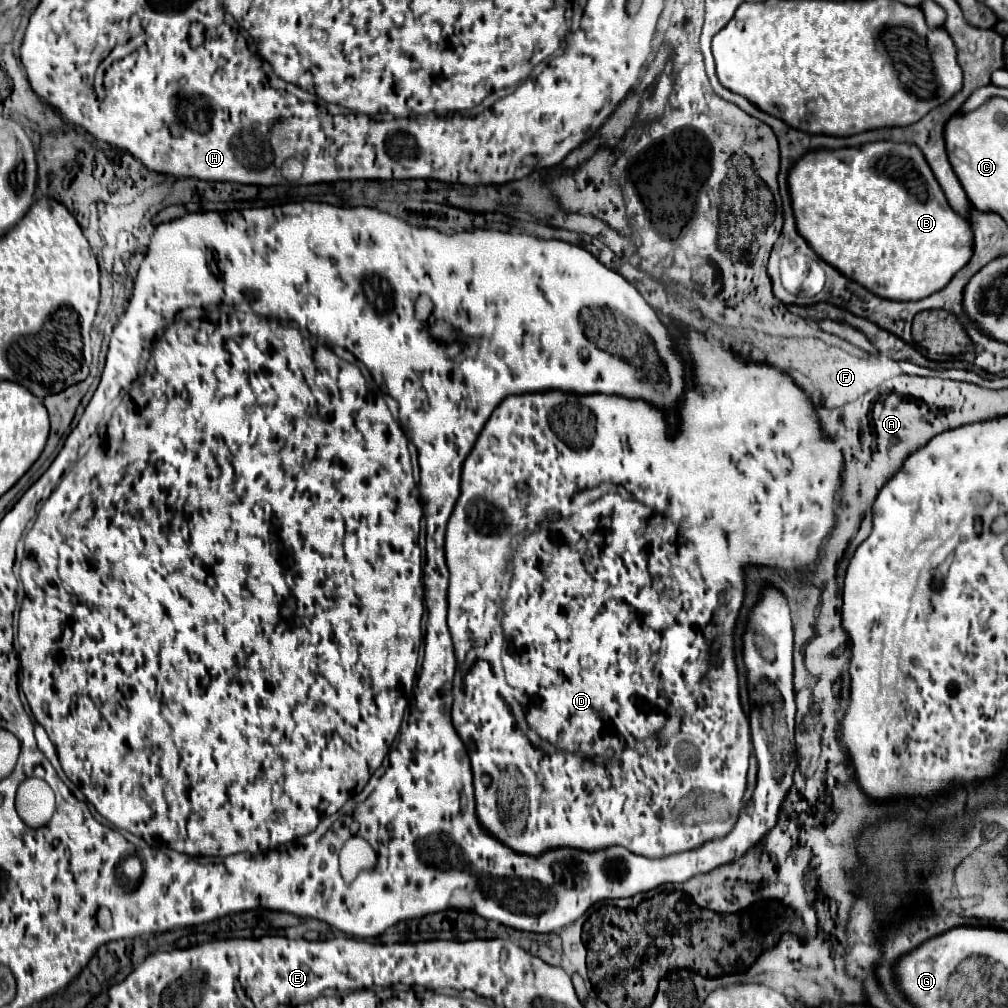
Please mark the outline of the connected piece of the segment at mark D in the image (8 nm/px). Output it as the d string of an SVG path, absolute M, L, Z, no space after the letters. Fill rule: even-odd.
M689 329L689 331L687 331L687 337L685 337L685 339L677 339L677 347L679 347L679 351L681 351L681 353L683 353L683 355L685 355L685 353L687 353L687 355L685 355L685 357L687 357L687 359L689 359L689 361L691 361L691 363L693 363L693 367L695 367L695 369L693 369L693 383L691 383L691 385L687 385L687 393L685 393L685 403L683 403L683 407L681 407L681 425L679 425L679 429L677 429L677 433L675 433L675 435L673 435L673 437L669 437L669 435L667 435L667 423L665 423L665 417L663 417L663 415L661 415L661 413L659 413L659 411L657 411L657 409L655 409L655 407L651 407L651 405L649 405L649 403L645 403L645 401L631 401L631 399L623 399L623 397L615 397L615 395L581 395L581 397L575 397L575 395L567 395L567 393L561 393L561 391L547 391L547 393L535 393L535 395L531 395L531 393L527 393L527 395L511 395L511 397L507 397L507 399L503 399L503 403L501 403L501 405L499 405L499 407L497 407L497 409L495 409L495 411L493 411L493 413L491 413L491 419L489 419L489 421L487 421L487 423L485 423L485 427L483 427L483 431L481 431L481 435L479 435L479 439L477 439L477 443L475 443L475 447L473 447L473 449L471 449L471 453L469 453L469 457L467 457L467 459L465 459L465 463L463 463L463 473L461 473L461 497L459 497L459 501L457 501L457 505L455 505L455 511L453 511L453 515L451 515L451 519L449 519L449 521L448 521L448 524L447 524L447 529L446 529L446 534L445 534L445 558L446 558L446 564L447 564L447 567L448 567L448 570L449 570L449 573L451 573L451 577L449 577L449 586L448 586L448 592L447 592L447 600L448 600L448 614L447 614L447 624L448 624L448 628L449 628L449 631L451 631L451 637L453 637L453 645L455 645L455 657L457 657L457 671L455 671L455 681L453 681L453 697L455 697L455 701L453 701L453 727L455 727L455 731L457 731L457 733L459 733L459 737L461 737L461 739L463 739L463 743L465 743L465 747L467 747L467 753L469 753L469 759L471 759L471 769L473 769L473 785L475 785L475 799L477 799L477 817L479 817L479 821L481 821L481 825L483 825L483 827L485 827L485 829L487 829L487 831L489 831L489 833L493 833L493 835L495 835L495 837L497 837L497 839L501 839L501 841L503 841L503 843L507 843L507 847L511 847L511 849L513 849L513 851L517 851L517 853L527 853L527 855L541 855L541 851L547 851L547 849L553 849L553 847L573 847L573 849L585 849L585 851L597 851L597 849L603 849L603 847L611 847L611 845L621 845L621 847L625 847L625 849L631 849L631 853L639 853L639 855L645 855L645 857L667 857L667 855L673 855L673 853L681 853L681 851L687 851L687 849L695 849L695 847L699 847L699 845L703 845L703 843L705 843L705 841L711 841L711 839L715 839L715 837L723 837L723 835L727 835L727 833L729 833L729 831L731 831L731 829L733 829L733 825L735 825L735 821L737 821L737 815L739 815L739 809L741 809L741 805L743 805L743 803L741 803L741 801L743 801L743 793L745 793L745 783L747 783L747 767L749 767L749 755L751 755L751 737L749 737L749 719L747 719L747 715L745 715L745 711L743 711L743 707L741 707L741 703L739 703L739 685L737 685L737 669L735 669L735 659L733 659L733 631L734 631L734 627L735 627L735 625L736 625L736 621L737 621L737 618L738 618L738 616L739 616L739 613L740 613L740 610L741 610L741 608L742 608L742 605L743 605L743 591L745 591L745 588L746 588L746 584L745 584L745 578L744 578L744 569L745 569L745 565L751 565L751 563L753 563L753 565L767 565L767 567L775 567L775 569L781 569L781 571L797 571L797 569L803 569L803 567L805 567L805 565L813 565L813 563L815 563L815 561L817 561L817 559L819 559L819 547L821 547L821 543L823 543L823 541L825 541L825 539L827 539L827 535L829 535L829 531L831 531L831 529L833 529L833 525L835 525L835 511L833 511L833 509L835 509L835 497L837 497L837 491L839 491L839 485L841 485L841 461L843 461L843 457L841 457L841 449L839 449L839 445L837 445L837 441L833 441L833 439L823 439L823 435L821 435L821 429L819 429L819 419L817 419L817 415L815 415L815 409L813 409L813 405L811 405L811 401L809 401L809 397L807 397L807 395L805 395L805 393L803 393L803 391L801 391L801 389L799 389L799 387L797 387L797 385L795 385L795 383L793 383L793 381L791 381L791 379L789 379L789 377L787 377L787 375L785 375L785 373L783 373L783 371L781 371L781 369L777 369L777 367L771 367L771 365L761 365L761 363L749 363L749 361L743 361L743 359L741 359L741 357L737 357L737 355L735 355L735 353L733 353L733 351L731 351L731 349L729 349L729 347L725 347L725 345L721 345L721 343L719 343L719 341L709 341L709 339L705 339L705 335L701 335L701 333L697 333L697 331L695 331L695 329ZM585 491L593 491L593 495L595 495L595 497L599 497L599 499L597 499L597 503L593 503L593 501L591 501L591 503L585 503L585 505L575 505L575 501L573 501L573 499L575 499L575 497L577 497L577 495L581 495L581 493L585 493ZM719 605L723 605L723 607L725 607L725 611L727 611L727 619L725 619L725 623L723 623L723 629L721 629L721 633L719 633L719 635L717 635L717 639L715 639L715 641L717 641L717 643L719 643L719 647L717 647L717 651L713 651L713 649L715 649L715 645L713 645L713 639L711 639L711 641L709 641L709 639L705 639L705 635L703 635L703 629L705 629L705 625L709 625L709 623L711 623L711 617L713 617L713 611L715 611L715 609L717 609L717 607L719 607ZM479 647L483 647L483 648L484 648L484 653L477 653L477 651L475 651L475 649L479 649ZM687 683L689 683L689 689L687 689L687 691L691 691L691 695L695 695L695 701L697 701L697 709L695 709L695 711L689 711L689 721L687 721L687 715L685 715L685 717L683 717L683 721L681 721L681 731L679 731L679 733L677 733L677 737L673 737L673 741L645 741L645 739L647 739L647 737L653 737L653 735L657 735L657 731L659 731L659 729L661 729L661 727L663 727L663 721L665 721L665 711L667 711L667 709L665 709L665 707L667 707L667 705L669 705L669 697L671 697L671 695L673 695L673 691L677 691L677 689L679 689L679 687L687 687ZM535 735L539 735L539 737L541 737L541 739L545 739L545 741L547 741L547 743L551 743L551 745L555 745L555 747L557 747L557 749L563 749L563 751L569 751L569 753L575 753L575 751L577 751L577 753L583 753L583 755L585 755L585 757L587 757L587 759L549 759L549 755L547 755L547 753L545 753L545 751L543 751L543 749L539 749L539 747L535 747L535 745L533 745L533 743L531 743L531 739L537 739L537 737L535 737ZM629 747L633 747L633 749L631 749L631 757L625 757L625 755L623 755L623 753L625 753L625 749L629 749ZM613 749L615 749L615 753L614 753L614 754L613 754L613 757L617 757L617 751L621 751L621 757L619 757L619 759L601 759L601 757L603 757L603 755L611 755L611 753L613 753ZM517 769L519 769L519 773L521 773L521 779L519 779L519 781L513 781L513 779L511 779L511 777L517 777Z

